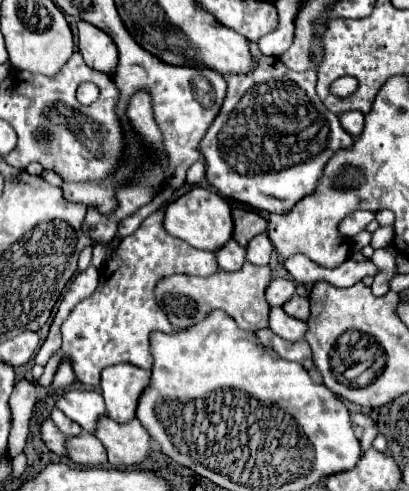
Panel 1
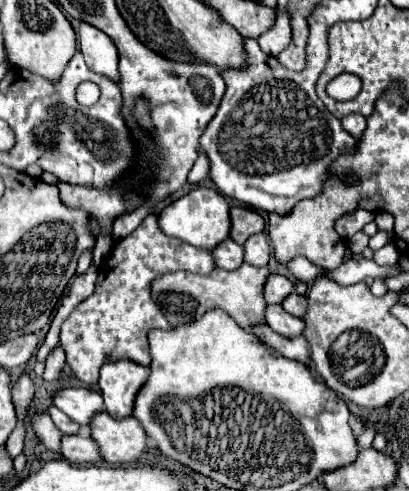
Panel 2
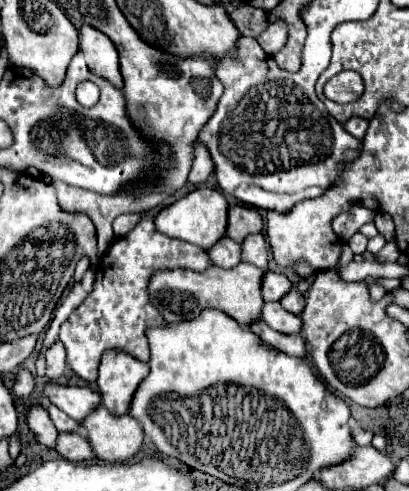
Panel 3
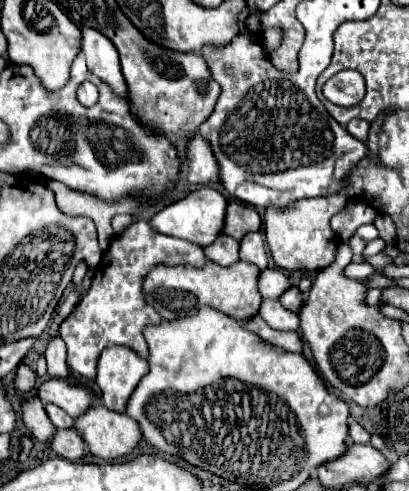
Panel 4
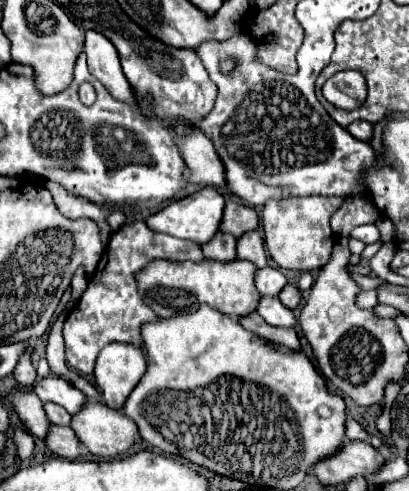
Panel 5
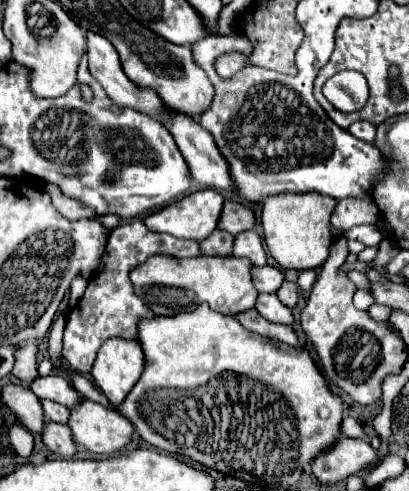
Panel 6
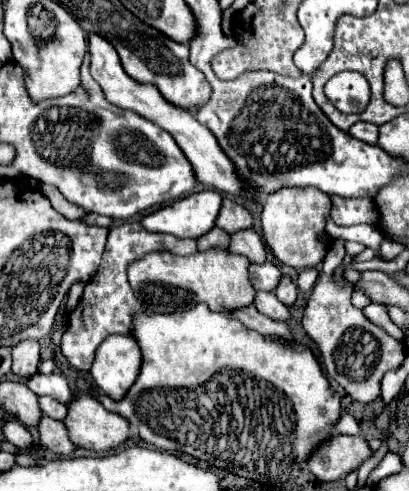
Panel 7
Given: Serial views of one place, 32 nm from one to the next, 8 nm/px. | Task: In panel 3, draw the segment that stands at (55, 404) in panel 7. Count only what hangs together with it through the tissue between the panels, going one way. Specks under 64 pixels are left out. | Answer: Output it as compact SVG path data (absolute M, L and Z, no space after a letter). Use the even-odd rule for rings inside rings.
M50 404L46 410L48 410L54 426L56 426L60 432L76 432L76 430L78 430L76 420L72 420L70 416L66 416L66 414L64 414L60 408L56 408L54 404Z

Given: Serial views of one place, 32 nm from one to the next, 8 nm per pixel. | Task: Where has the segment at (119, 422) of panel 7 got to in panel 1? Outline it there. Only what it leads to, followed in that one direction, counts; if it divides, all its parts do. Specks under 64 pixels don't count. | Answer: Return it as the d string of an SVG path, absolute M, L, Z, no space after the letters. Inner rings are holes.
M100 416L94 436L104 444L112 466L136 466L150 454L150 436L138 420L116 424L110 416Z

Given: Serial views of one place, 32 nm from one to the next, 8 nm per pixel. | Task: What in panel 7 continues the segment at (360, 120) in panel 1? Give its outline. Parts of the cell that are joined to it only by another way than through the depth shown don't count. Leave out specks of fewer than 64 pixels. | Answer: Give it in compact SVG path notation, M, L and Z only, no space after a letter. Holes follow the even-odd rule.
M356 122L352 128L350 128L350 134L362 142L368 142L368 144L378 144L378 126L376 124L370 124L370 122Z

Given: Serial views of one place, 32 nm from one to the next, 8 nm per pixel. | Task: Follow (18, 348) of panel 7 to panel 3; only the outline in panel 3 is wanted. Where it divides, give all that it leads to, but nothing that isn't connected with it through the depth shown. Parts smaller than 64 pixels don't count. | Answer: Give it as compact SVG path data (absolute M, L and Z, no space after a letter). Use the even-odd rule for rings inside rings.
M20 368L20 372L16 374L16 382L14 382L14 386L12 386L12 392L14 392L20 400L24 400L24 398L30 396L32 390L34 390L34 376L32 376L32 372L26 370L26 368Z

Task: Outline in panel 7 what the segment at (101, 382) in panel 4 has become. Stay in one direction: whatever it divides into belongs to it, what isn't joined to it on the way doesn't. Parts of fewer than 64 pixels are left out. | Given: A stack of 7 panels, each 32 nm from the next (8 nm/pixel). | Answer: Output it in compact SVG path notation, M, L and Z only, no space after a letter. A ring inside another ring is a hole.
M108 336L96 350L90 374L96 386L112 400L120 400L134 384L142 354L132 336Z

